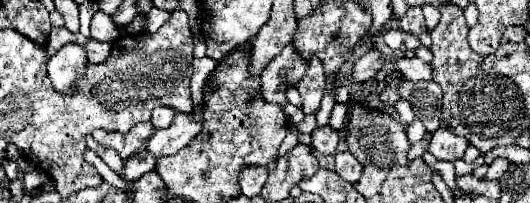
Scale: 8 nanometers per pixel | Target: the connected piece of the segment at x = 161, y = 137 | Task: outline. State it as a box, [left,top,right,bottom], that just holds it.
[148,100,204,158]

